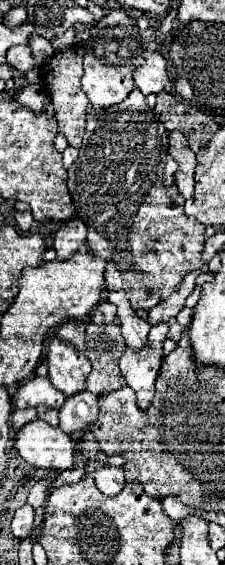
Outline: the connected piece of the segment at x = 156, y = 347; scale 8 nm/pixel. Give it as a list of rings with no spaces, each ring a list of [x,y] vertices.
[[[167,323],[153,325],[149,331],[149,345],[141,351],[127,349],[121,355],[119,367],[127,385],[137,393],[137,407],[147,411],[155,395],[155,379],[163,361],[163,341],[167,339]]]

